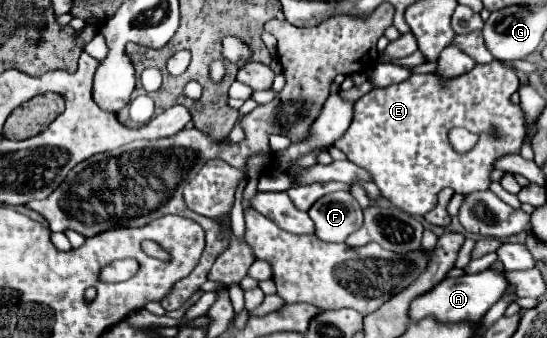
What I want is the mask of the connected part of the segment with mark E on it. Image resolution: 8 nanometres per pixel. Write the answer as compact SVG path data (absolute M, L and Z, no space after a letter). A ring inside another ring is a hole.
M493 60L491 64L477 64L473 70L453 78L443 80L433 74L413 74L409 80L401 84L391 84L389 88L373 88L363 98L355 102L355 114L349 130L335 142L335 146L344 152L347 159L371 172L373 182L379 186L381 194L391 200L397 208L423 216L437 204L437 192L443 188L451 188L457 194L487 190L491 184L491 172L495 170L495 162L507 154L519 154L523 136L527 132L525 116L519 104L511 102L511 94L517 92L519 78L515 68ZM453 126L463 126L471 132L479 134L479 142L475 150L467 154L457 154L449 140L447 132Z

